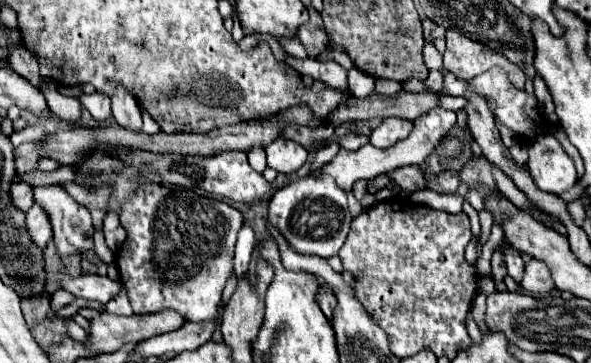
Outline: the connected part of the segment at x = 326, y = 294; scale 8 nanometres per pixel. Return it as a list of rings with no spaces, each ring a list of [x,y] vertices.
[[[320,287],[320,291],[318,291],[318,305],[320,305],[320,309],[322,309],[322,313],[326,315],[328,321],[332,321],[336,303],[338,303],[338,301],[336,301],[336,295],[332,293],[332,289],[328,289],[328,287]]]

